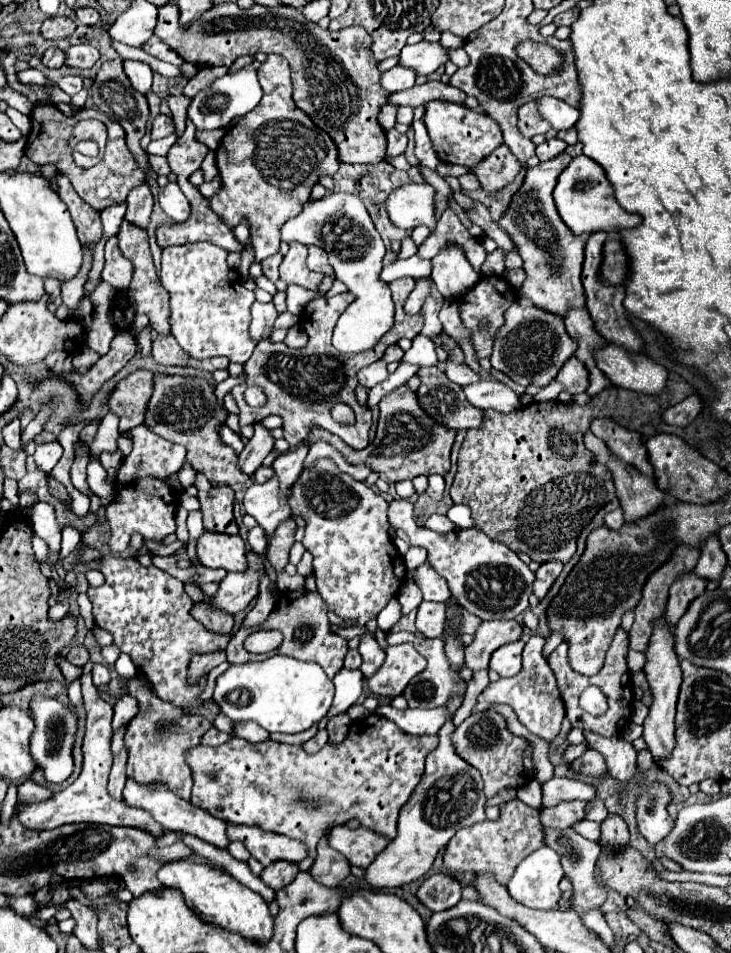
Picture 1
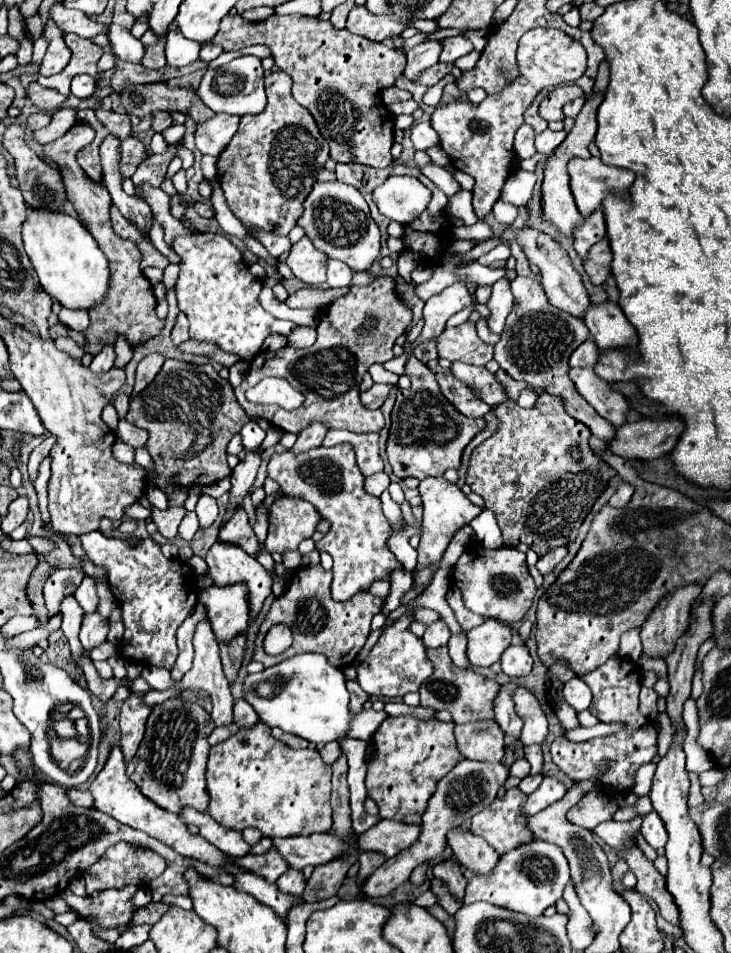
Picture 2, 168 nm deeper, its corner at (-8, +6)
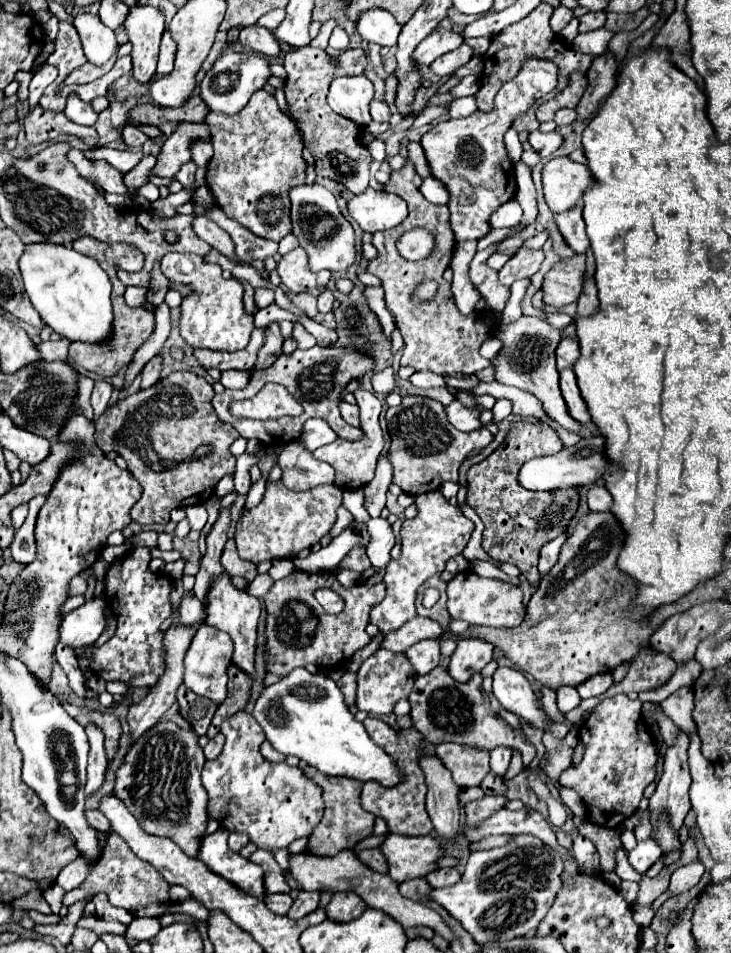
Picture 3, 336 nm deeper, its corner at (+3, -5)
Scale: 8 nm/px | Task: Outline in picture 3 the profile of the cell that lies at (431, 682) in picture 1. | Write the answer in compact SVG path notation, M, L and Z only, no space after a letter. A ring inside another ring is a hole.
M436 666L428 676L418 676L414 682L414 690L410 694L410 718L414 728L424 734L426 740L440 744L440 742L456 742L456 744L472 744L486 750L492 750L500 744L520 750L522 762L528 766L536 754L536 748L528 742L522 730L514 730L500 714L492 712L490 698L482 692L482 676L474 674L468 682L456 682L444 668ZM438 690L456 690L456 692L438 692Z

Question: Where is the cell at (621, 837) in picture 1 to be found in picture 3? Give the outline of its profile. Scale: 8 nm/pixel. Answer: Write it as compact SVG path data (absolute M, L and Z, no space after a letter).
M622 882L620 884L620 896L630 904L634 906L636 904L636 898L638 898L638 882Z

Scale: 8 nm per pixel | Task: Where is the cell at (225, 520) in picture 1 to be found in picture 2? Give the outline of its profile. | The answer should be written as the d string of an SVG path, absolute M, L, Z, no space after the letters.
M243 509L235 511L235 515L227 523L227 527L221 527L219 541L233 543L233 545L241 547L243 551L247 551L251 557L257 557L257 553L259 553L259 541L255 537L255 533L247 521L247 513Z

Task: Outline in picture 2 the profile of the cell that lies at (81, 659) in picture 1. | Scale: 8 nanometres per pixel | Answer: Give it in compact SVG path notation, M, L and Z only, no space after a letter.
M97 611L91 615L85 613L79 629L79 641L83 649L91 651L93 647L101 645L107 639L107 631L109 631L109 621L105 617L101 617Z

